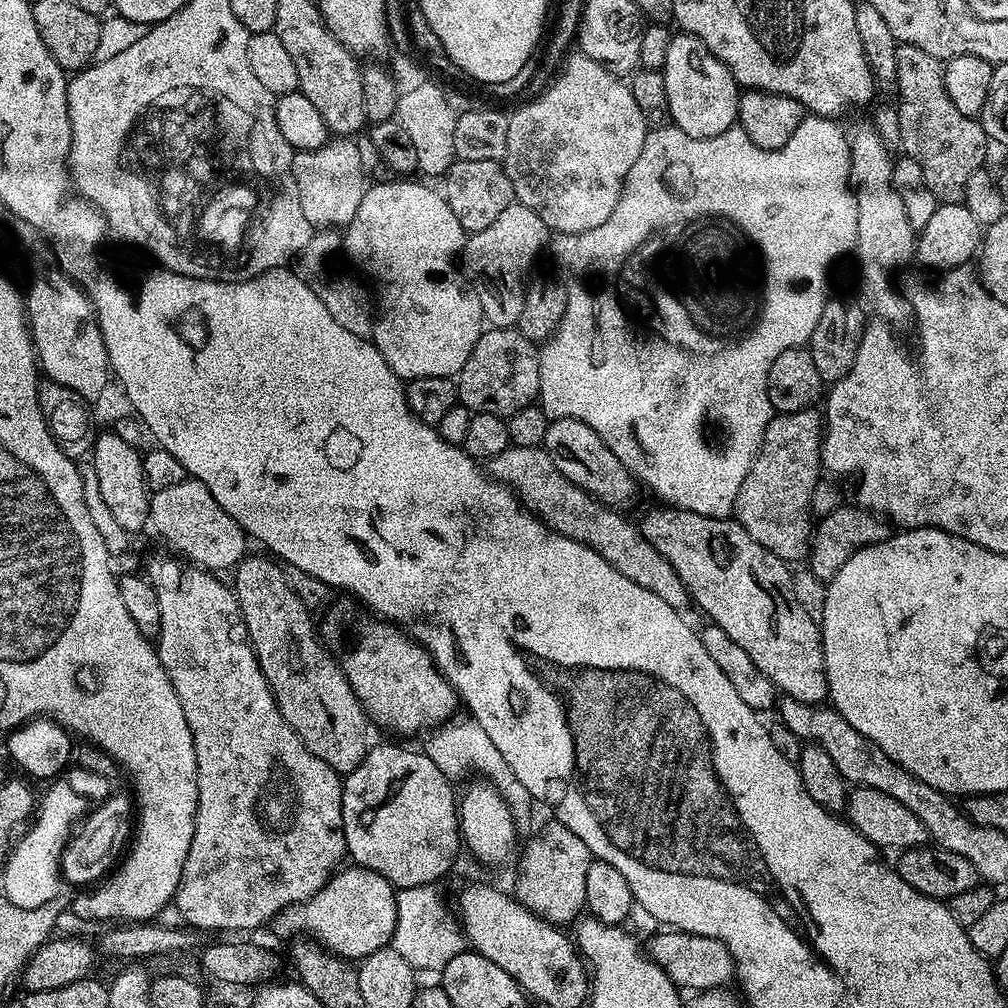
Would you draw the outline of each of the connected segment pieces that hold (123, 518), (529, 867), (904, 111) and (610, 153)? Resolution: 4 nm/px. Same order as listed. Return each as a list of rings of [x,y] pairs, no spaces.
[[[108,430],[92,441],[90,463],[94,466],[94,474],[98,474],[98,490],[102,490],[102,499],[110,510],[110,515],[117,520],[118,526],[129,534],[136,534],[149,527],[148,501],[150,493],[146,486],[146,478],[142,470],[142,456],[130,442],[122,442],[114,430]]]
[[[559,822],[551,823],[525,846],[520,856],[520,869],[516,872],[514,895],[536,919],[565,926],[571,925],[585,911],[586,873],[590,871],[594,857],[574,830]]]
[[[899,45],[895,87],[900,88],[900,109],[896,112],[896,124],[900,127],[903,155],[918,162],[930,193],[939,202],[954,204],[963,201],[970,174],[985,167],[990,141],[981,121],[962,114],[950,100],[944,65],[945,61],[918,50],[918,46]]]
[[[572,54],[539,96],[529,99],[529,104],[508,116],[509,130],[502,163],[512,183],[513,197],[534,210],[553,233],[578,234],[602,226],[602,222],[614,214],[630,168],[642,154],[650,121],[638,110],[631,87],[620,80],[623,79],[610,71],[608,65],[583,54]]]

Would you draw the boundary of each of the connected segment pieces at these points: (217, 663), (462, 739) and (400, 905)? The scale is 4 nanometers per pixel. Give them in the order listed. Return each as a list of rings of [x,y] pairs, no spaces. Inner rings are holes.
[[[156,556],[148,564],[146,575],[156,588],[158,607],[162,609],[162,622],[158,637],[160,661],[178,694],[178,702],[182,702],[182,714],[186,714],[186,722],[190,726],[190,734],[194,738],[194,754],[198,762],[198,810],[194,818],[194,838],[190,842],[190,850],[186,854],[186,862],[182,870],[182,878],[178,882],[174,908],[180,911],[185,925],[196,928],[209,928],[212,932],[248,932],[251,928],[267,925],[284,908],[291,904],[302,904],[309,900],[318,890],[326,886],[326,882],[341,867],[340,859],[345,859],[344,823],[342,822],[342,783],[341,773],[336,772],[322,758],[310,754],[306,746],[294,734],[294,730],[286,722],[284,715],[278,710],[274,694],[266,682],[260,669],[260,663],[252,643],[248,641],[248,627],[242,618],[242,610],[236,601],[235,591],[219,580],[219,575],[199,566],[175,564],[173,557]]]
[[[471,718],[460,720],[457,724],[452,723],[445,722],[427,733],[428,741],[422,745],[424,755],[428,756],[430,762],[434,762],[434,766],[438,766],[438,770],[442,770],[442,774],[449,778],[464,776],[467,774],[468,768],[473,768],[480,775],[477,777],[483,778],[492,787],[499,790],[500,797],[511,808],[513,817],[520,818],[520,816],[526,815],[528,804],[530,805],[528,791],[516,781],[514,774],[506,766],[502,754],[498,754],[494,742],[490,742],[486,730],[482,730],[482,726],[478,726],[478,722]]]
[[[423,884],[401,888],[396,893],[396,925],[390,947],[398,950],[398,954],[402,954],[402,958],[406,958],[406,962],[421,973],[439,973],[450,958],[466,948],[463,931],[453,917],[453,921],[448,917],[448,908],[436,890],[436,884]]]

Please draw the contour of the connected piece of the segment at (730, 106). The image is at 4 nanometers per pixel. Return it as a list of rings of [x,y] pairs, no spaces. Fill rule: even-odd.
[[[677,31],[670,42],[670,50],[666,50],[666,62],[662,71],[666,82],[668,114],[671,123],[678,130],[690,134],[690,138],[714,138],[737,123],[741,89],[730,70],[698,37],[691,36],[689,32]]]

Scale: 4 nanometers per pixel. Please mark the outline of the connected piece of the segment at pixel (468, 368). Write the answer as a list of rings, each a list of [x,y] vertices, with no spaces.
[[[519,327],[493,328],[481,332],[466,366],[455,377],[459,403],[474,412],[513,416],[528,404],[536,404],[540,395],[540,354],[537,345],[520,333]]]

